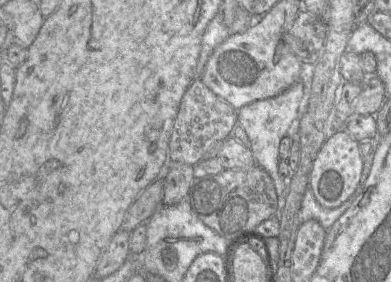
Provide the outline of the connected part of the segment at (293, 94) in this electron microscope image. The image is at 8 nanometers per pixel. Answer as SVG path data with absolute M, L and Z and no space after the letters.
M300 80L277 96L254 101L237 110L237 123L243 127L248 136L256 163L269 174L274 183L279 211L283 208L287 195L287 178L283 178L278 171L279 144L287 135L293 120L301 115L306 98L306 88Z

